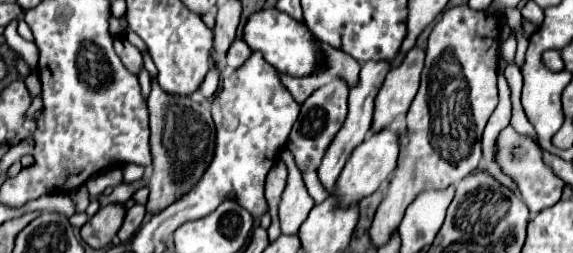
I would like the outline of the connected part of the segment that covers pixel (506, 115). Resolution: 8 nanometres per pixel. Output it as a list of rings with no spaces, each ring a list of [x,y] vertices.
[[[504,74],[498,76],[498,97],[499,103],[496,111],[492,113],[486,129],[484,129],[484,137],[482,137],[482,149],[484,149],[484,159],[486,159],[486,171],[490,175],[494,175],[496,179],[500,179],[503,185],[515,188],[515,183],[506,175],[500,173],[500,169],[494,165],[492,157],[494,157],[494,141],[498,137],[498,133],[510,123],[512,117],[512,103],[510,103],[510,89],[506,83]]]

